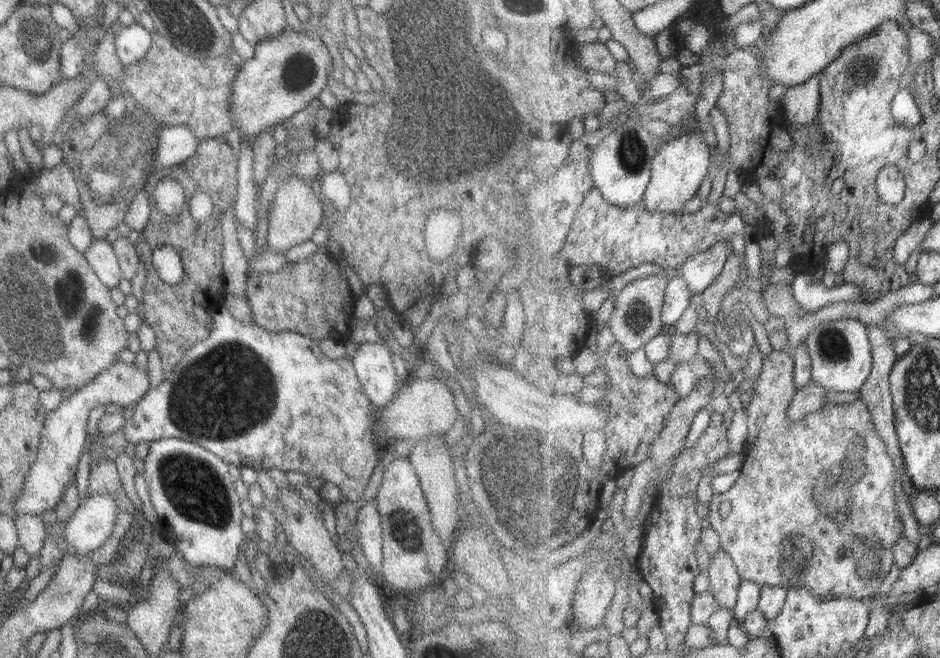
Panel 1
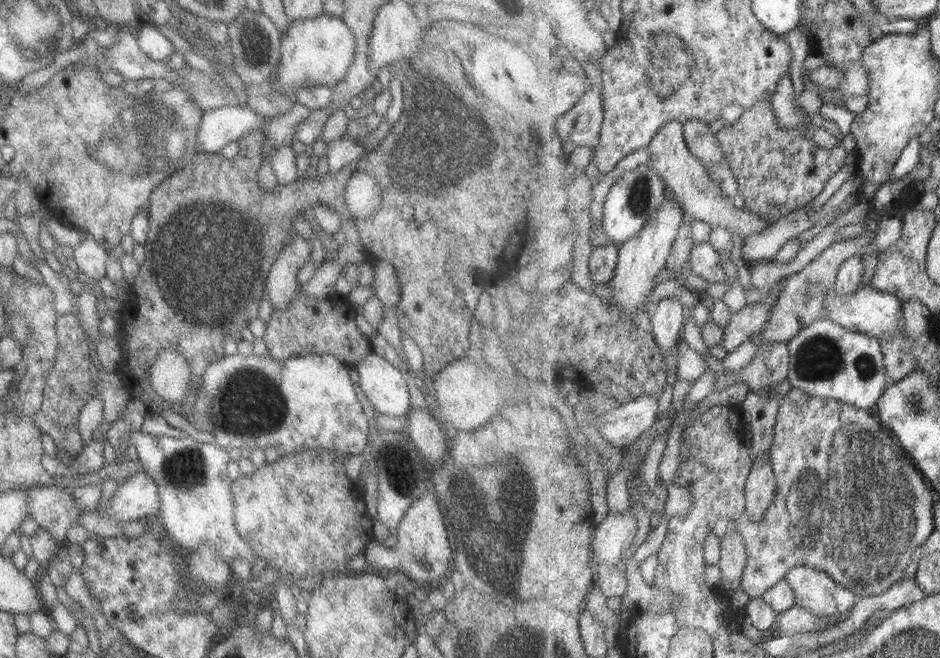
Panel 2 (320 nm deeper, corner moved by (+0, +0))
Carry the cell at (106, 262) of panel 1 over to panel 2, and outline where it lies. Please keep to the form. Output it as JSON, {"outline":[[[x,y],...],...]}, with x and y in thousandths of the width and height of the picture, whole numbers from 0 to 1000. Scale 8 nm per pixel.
{"outline":[[[89,354],[86,368],[78,375],[77,391],[87,422],[105,426],[111,421],[111,404],[116,380]]]}

